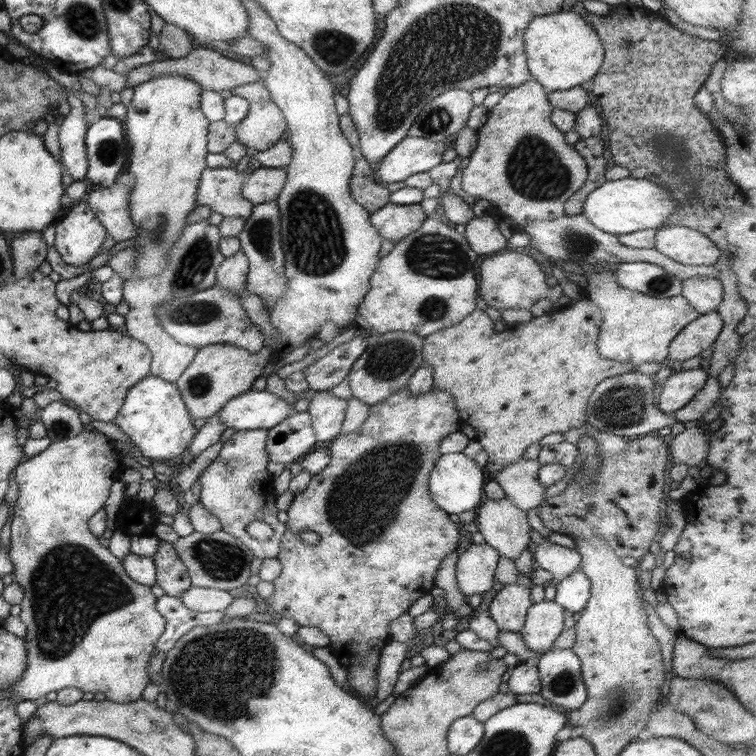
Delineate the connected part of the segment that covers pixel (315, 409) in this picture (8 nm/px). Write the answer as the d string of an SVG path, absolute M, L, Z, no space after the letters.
M327 391L316 392L311 396L308 410L310 428L319 442L335 439L340 435L344 420L346 400L336 398Z

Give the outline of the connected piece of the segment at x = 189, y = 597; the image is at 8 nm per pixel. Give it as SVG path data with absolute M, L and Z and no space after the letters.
M189 586L179 594L179 601L189 610L197 612L222 612L233 602L236 592Z

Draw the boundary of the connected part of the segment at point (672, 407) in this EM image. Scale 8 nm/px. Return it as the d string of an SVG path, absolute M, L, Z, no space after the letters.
M700 368L671 372L657 396L656 408L665 415L674 414L696 396L708 377Z

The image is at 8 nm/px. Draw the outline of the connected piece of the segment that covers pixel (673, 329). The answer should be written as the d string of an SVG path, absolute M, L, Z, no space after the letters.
M613 271L586 275L587 285L581 288L583 299L593 302L601 312L597 354L609 360L638 366L645 362L661 363L668 356L669 342L700 314L679 294L665 298L653 298L617 285Z

